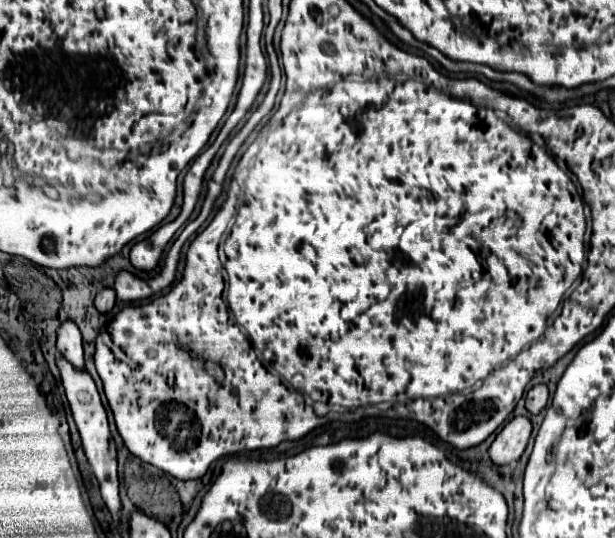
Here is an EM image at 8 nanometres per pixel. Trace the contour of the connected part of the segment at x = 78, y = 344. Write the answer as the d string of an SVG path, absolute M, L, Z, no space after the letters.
M72 321L62 323L58 329L58 351L60 355L78 371L84 371L84 349L82 349L82 335Z

